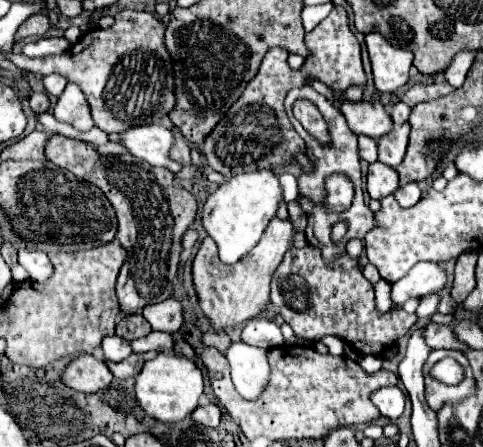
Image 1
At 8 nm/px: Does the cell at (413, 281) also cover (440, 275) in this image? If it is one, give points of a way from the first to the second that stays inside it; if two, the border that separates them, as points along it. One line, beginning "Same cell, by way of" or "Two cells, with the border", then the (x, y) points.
Same cell, by way of (426, 273)

